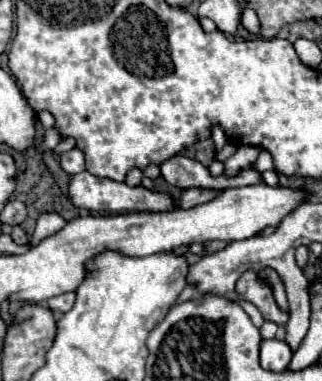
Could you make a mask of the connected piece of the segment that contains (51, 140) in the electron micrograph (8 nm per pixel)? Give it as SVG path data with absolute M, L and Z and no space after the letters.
M51 127L51 129L45 131L45 141L41 143L41 149L43 149L43 151L45 151L45 149L55 149L59 141L61 141L61 133L59 133L55 127Z

